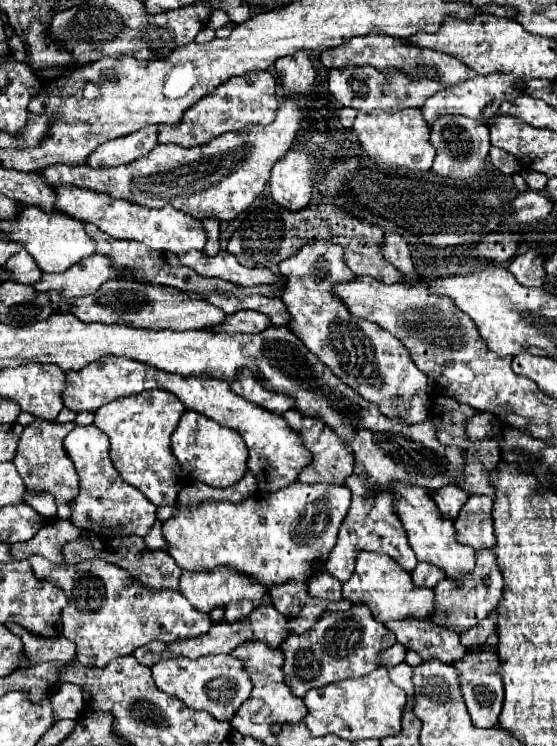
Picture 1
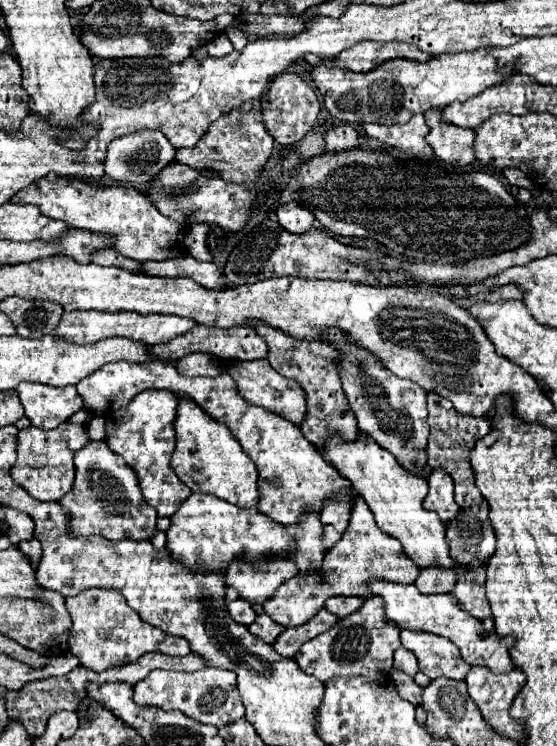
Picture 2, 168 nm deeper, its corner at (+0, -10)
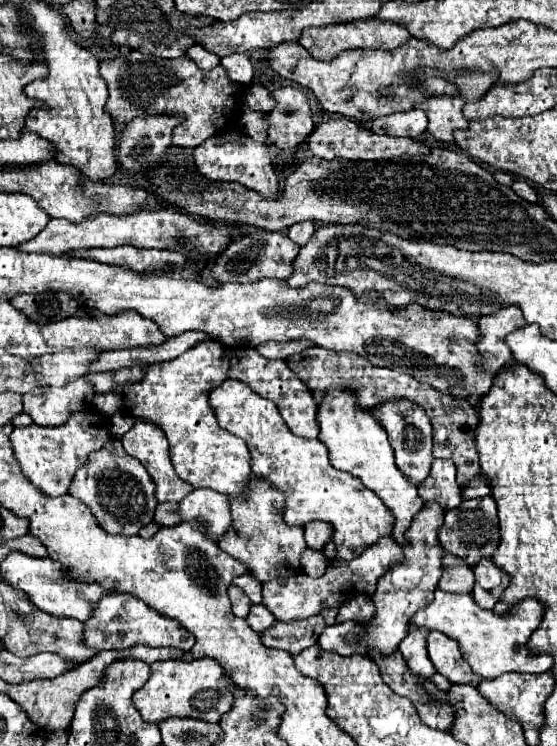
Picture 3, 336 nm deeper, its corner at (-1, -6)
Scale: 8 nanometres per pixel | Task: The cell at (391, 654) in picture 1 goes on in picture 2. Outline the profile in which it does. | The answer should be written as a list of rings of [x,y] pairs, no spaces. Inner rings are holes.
[[[400,647],[396,653],[394,653],[394,667],[408,673],[408,675],[416,675],[418,673],[418,659],[404,647]]]

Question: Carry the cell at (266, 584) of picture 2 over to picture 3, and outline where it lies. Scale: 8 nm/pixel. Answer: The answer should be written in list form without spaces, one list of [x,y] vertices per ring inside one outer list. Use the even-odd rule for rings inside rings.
[[[251,477],[249,493],[243,499],[231,499],[231,515],[233,515],[233,527],[221,539],[219,547],[221,551],[229,553],[231,557],[239,559],[247,565],[249,573],[259,581],[267,583],[275,577],[295,575],[301,573],[301,553],[307,549],[303,539],[303,527],[293,527],[283,521],[281,515],[283,495],[271,487],[265,479]]]

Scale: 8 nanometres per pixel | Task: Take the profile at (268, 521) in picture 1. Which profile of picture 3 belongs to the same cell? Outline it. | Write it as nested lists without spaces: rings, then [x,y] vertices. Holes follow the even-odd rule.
[[[195,489],[179,503],[181,521],[203,519],[207,523],[205,535],[219,543],[231,527],[231,507],[227,495],[213,489]]]

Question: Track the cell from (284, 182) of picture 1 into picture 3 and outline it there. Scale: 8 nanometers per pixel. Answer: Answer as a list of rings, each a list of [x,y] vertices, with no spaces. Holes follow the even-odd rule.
[[[301,221],[301,223],[295,223],[293,227],[287,229],[287,237],[291,241],[295,241],[297,245],[305,245],[311,235],[315,233],[315,223],[313,221]]]

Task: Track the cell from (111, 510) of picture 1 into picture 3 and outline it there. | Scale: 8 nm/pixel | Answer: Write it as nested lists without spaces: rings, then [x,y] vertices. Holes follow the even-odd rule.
[[[109,439],[105,447],[89,455],[85,465],[75,473],[69,485],[69,495],[81,499],[95,515],[99,527],[109,535],[137,535],[143,525],[153,521],[157,507],[155,485],[147,469],[141,461],[127,455],[117,439]]]

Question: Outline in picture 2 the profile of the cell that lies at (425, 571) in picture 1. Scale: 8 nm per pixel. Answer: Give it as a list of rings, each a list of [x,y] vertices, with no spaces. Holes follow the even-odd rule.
[[[442,567],[420,569],[420,575],[414,583],[422,593],[452,593],[456,585],[456,571]]]

